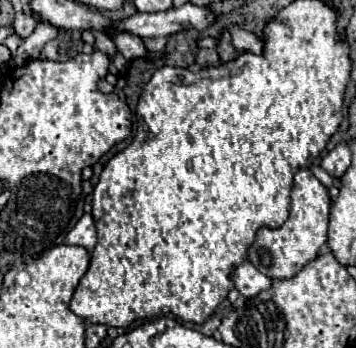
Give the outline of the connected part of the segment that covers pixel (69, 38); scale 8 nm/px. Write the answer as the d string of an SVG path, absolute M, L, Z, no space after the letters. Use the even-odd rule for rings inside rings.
M62 29L54 39L50 39L42 53L40 59L50 59L50 61L68 61L72 57L76 57L84 47L82 41L82 33L80 31L68 31Z

